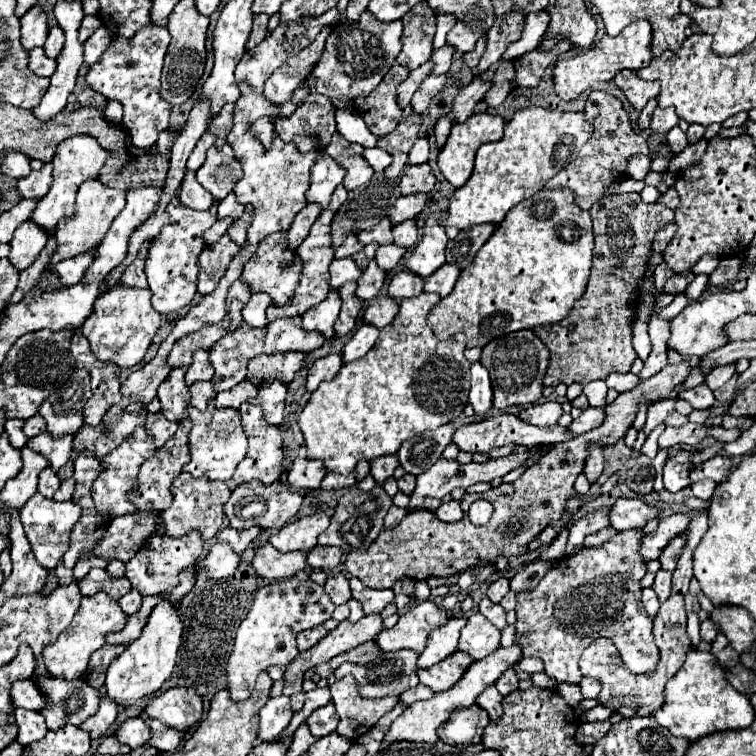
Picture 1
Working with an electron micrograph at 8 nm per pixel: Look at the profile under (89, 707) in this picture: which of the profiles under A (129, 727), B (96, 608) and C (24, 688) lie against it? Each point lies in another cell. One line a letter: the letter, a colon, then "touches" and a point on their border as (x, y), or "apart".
A: apart
B: touches (65, 677)
C: touches (41, 690)

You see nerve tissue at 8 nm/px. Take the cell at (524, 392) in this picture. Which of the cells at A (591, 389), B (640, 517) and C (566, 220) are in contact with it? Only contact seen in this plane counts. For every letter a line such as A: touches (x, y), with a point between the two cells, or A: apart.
A: apart
B: apart
C: touches (505, 335)

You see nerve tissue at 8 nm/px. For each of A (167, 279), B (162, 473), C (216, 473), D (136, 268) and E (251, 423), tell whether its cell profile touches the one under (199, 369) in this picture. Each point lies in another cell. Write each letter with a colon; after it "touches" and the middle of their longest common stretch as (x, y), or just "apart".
A: apart
B: apart
C: apart
D: apart
E: apart

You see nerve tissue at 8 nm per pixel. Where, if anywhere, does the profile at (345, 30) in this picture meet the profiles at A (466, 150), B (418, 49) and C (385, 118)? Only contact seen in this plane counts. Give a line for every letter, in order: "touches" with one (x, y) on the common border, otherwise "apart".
A: apart
B: touches (400, 39)
C: touches (378, 85)

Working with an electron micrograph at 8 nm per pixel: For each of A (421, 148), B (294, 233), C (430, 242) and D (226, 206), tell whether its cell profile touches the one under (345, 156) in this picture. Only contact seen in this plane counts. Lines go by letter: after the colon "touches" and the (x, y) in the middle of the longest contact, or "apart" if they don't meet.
A: apart
B: apart
C: apart
D: apart

